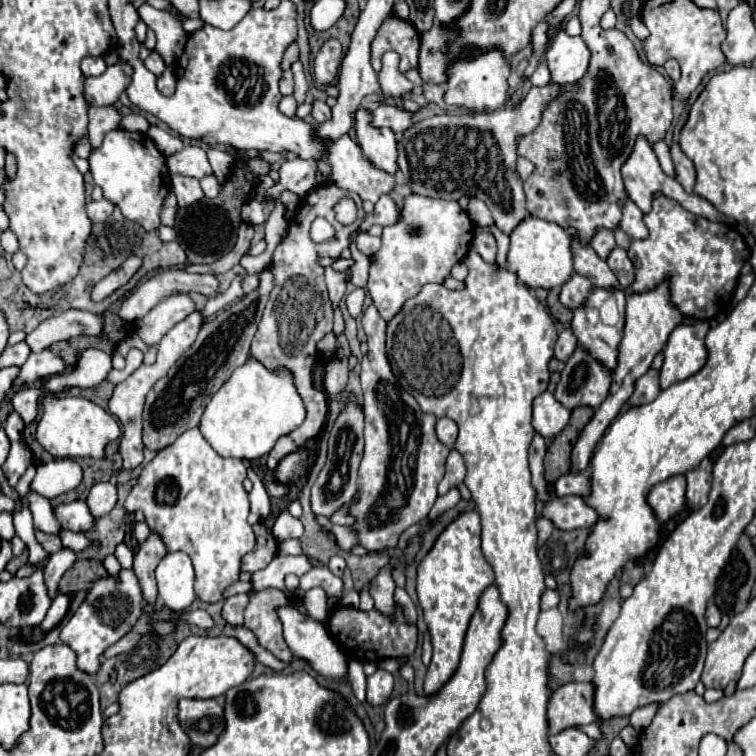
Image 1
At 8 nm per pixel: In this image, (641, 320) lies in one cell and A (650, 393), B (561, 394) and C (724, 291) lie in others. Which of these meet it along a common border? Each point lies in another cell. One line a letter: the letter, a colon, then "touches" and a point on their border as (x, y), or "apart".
A: touches (635, 383)
B: touches (607, 392)
C: touches (668, 296)

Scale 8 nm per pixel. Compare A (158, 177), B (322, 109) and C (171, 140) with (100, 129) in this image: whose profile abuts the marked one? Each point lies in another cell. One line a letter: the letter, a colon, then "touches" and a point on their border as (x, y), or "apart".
A: touches (103, 137)
B: apart
C: apart

